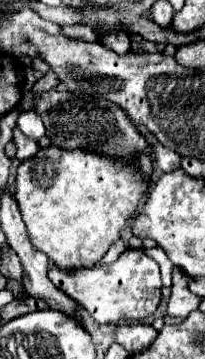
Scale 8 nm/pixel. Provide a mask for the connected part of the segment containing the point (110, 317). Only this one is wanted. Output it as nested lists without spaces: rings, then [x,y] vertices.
[[[125,251],[111,265],[95,265],[73,273],[63,273],[57,267],[49,269],[51,283],[65,295],[83,305],[97,323],[119,323],[125,319],[143,319],[153,315],[161,301],[161,279],[159,265],[149,259],[143,251]]]

